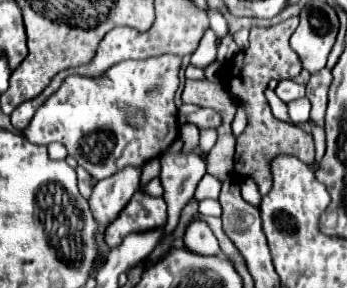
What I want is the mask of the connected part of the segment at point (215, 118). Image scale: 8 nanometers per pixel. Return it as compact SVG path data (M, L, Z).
M199 109L191 115L179 115L181 123L195 123L199 129L207 127L219 127L221 125L221 115L215 109Z

